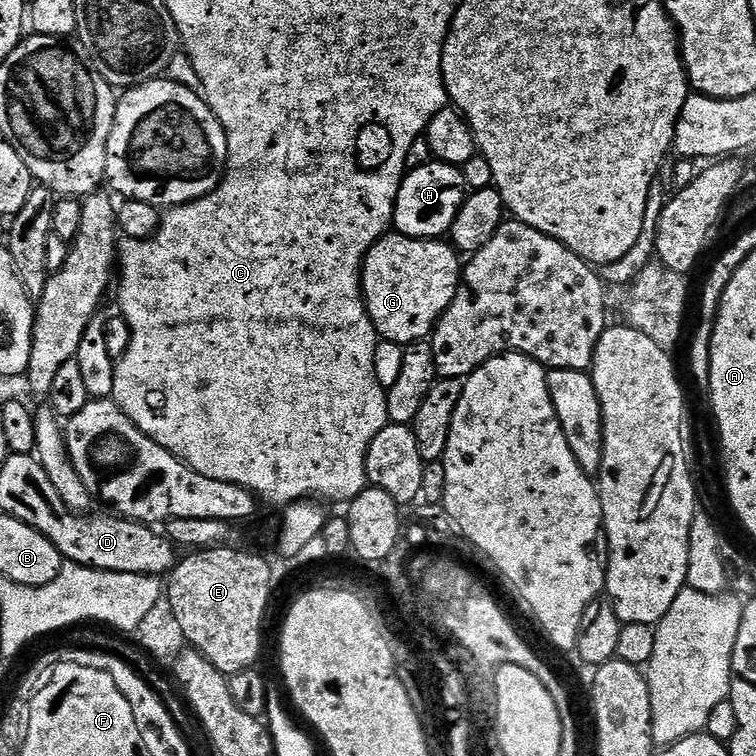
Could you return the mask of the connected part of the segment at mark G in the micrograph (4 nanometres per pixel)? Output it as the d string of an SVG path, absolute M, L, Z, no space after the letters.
M385 234L372 245L362 265L362 295L368 309L368 317L377 333L385 341L401 346L416 343L431 337L440 315L456 297L456 290L462 283L462 260L451 243L440 238L417 240L414 236Z

